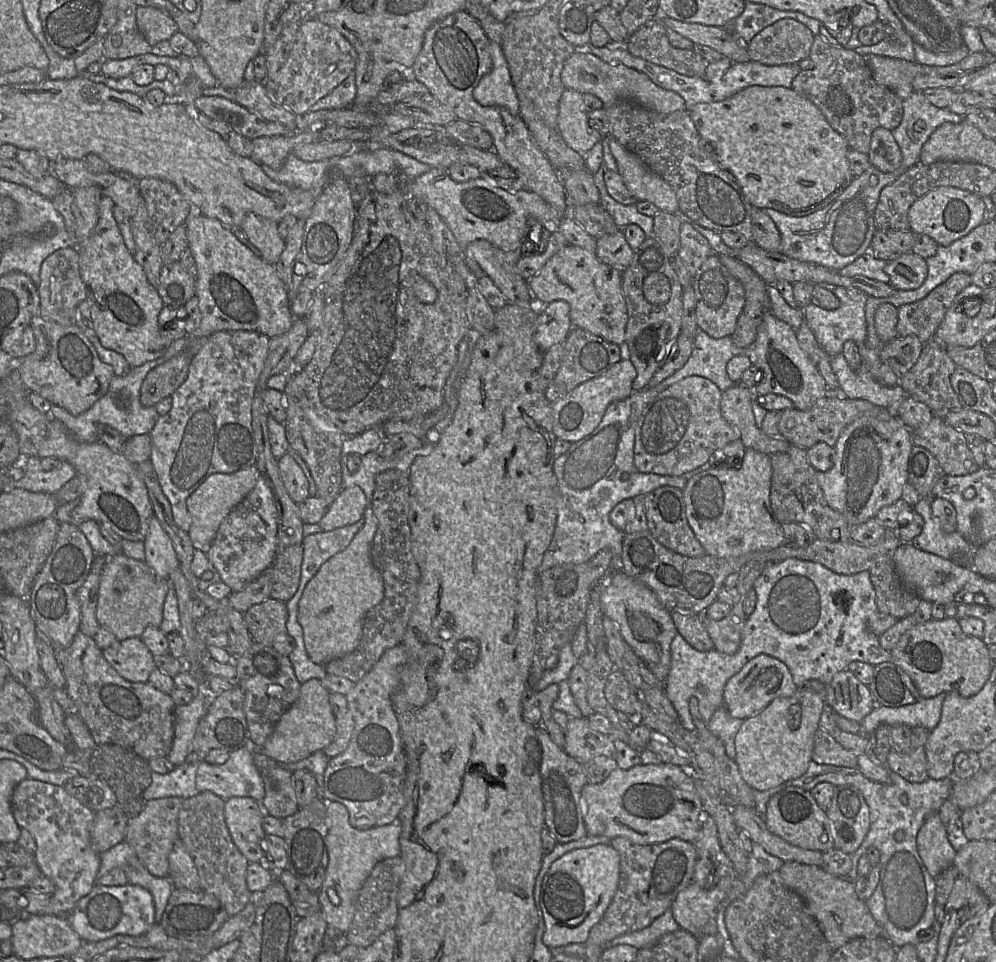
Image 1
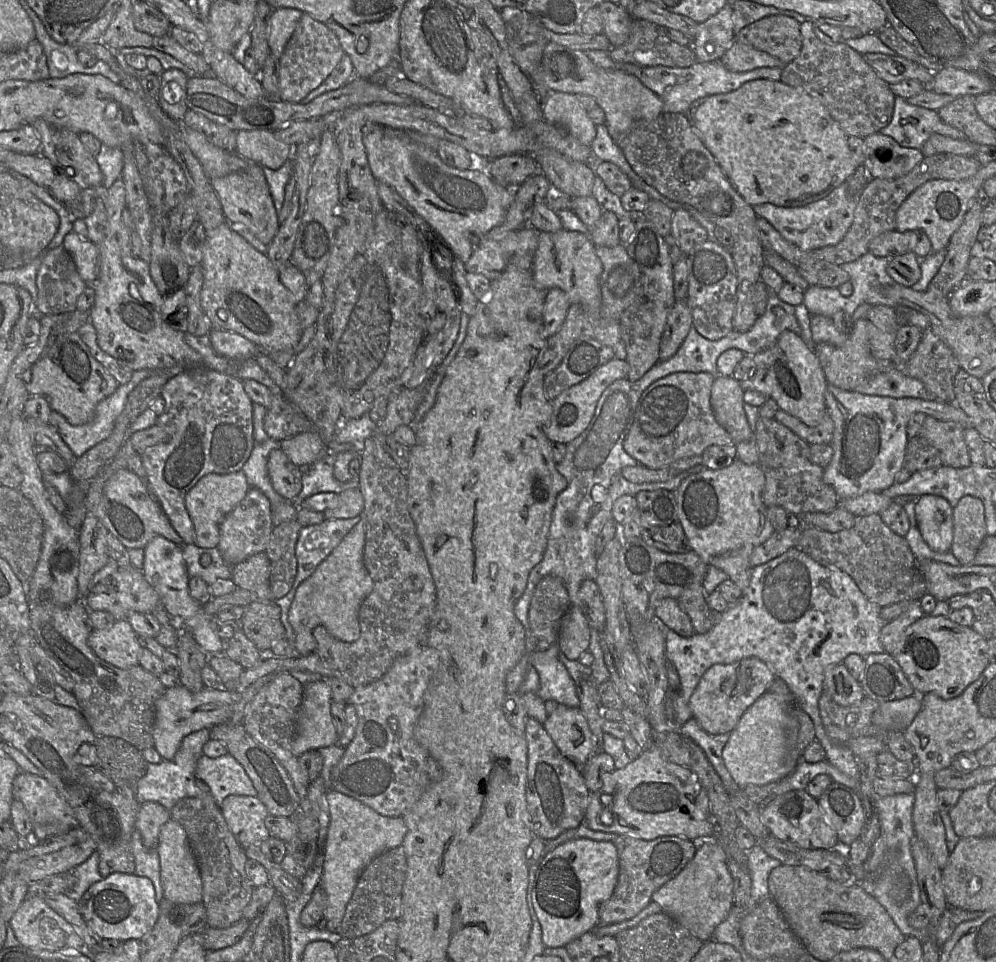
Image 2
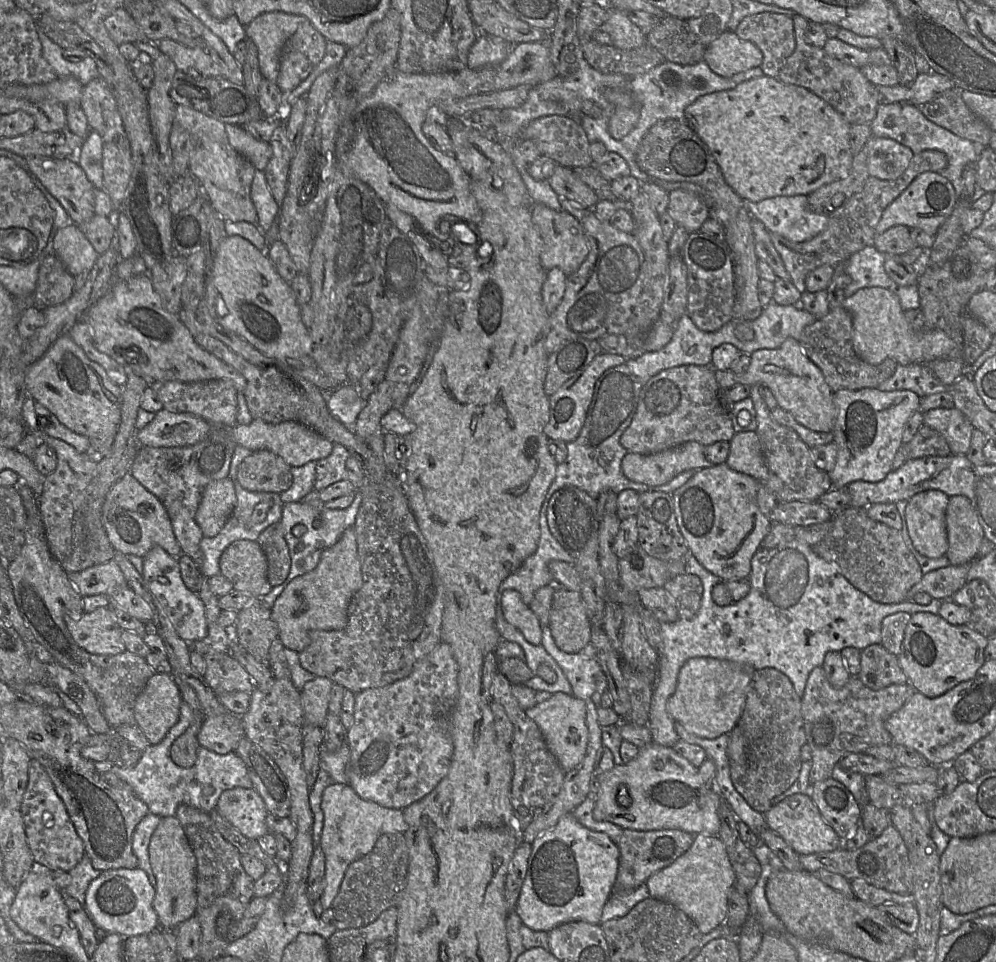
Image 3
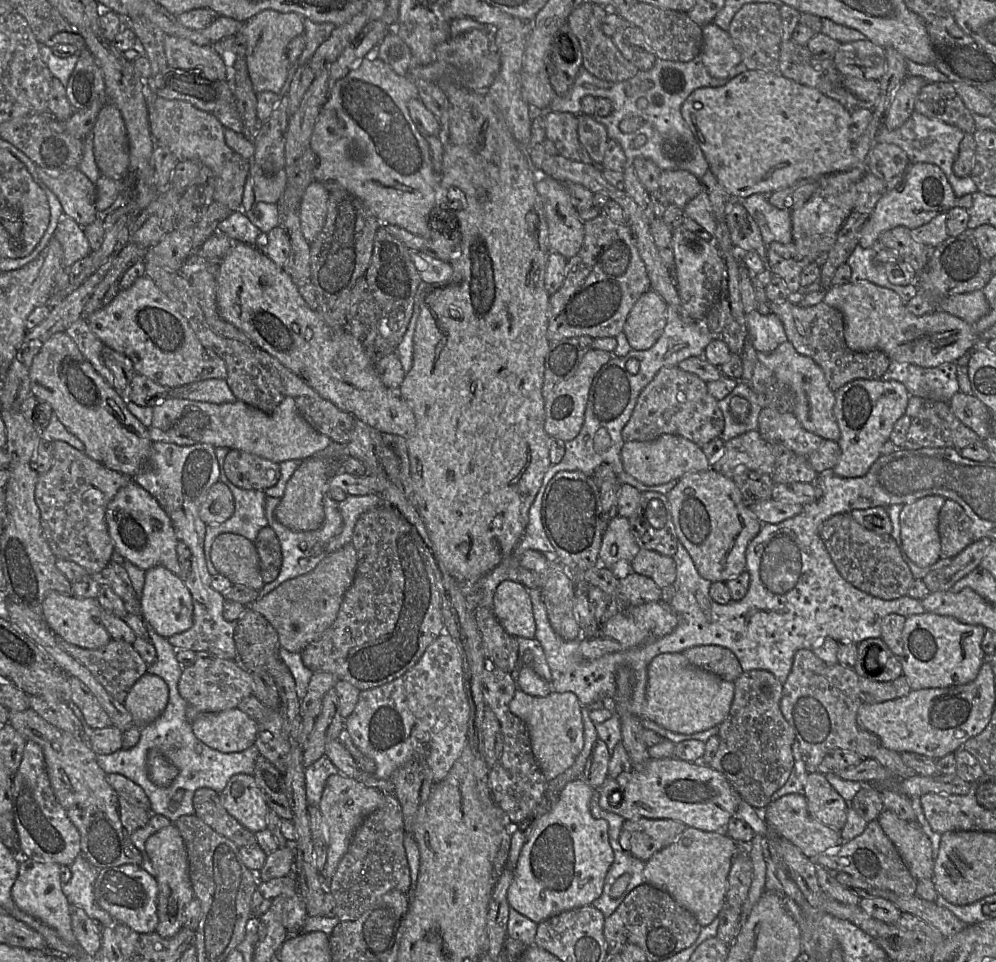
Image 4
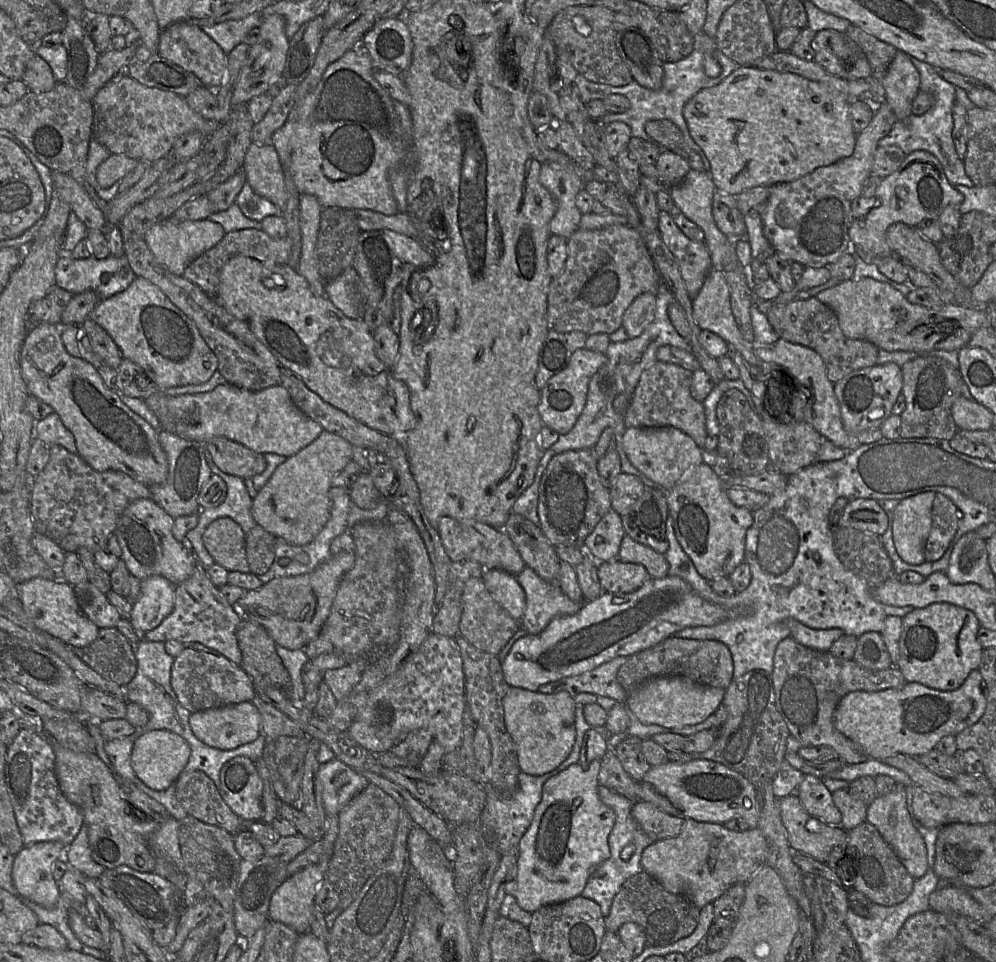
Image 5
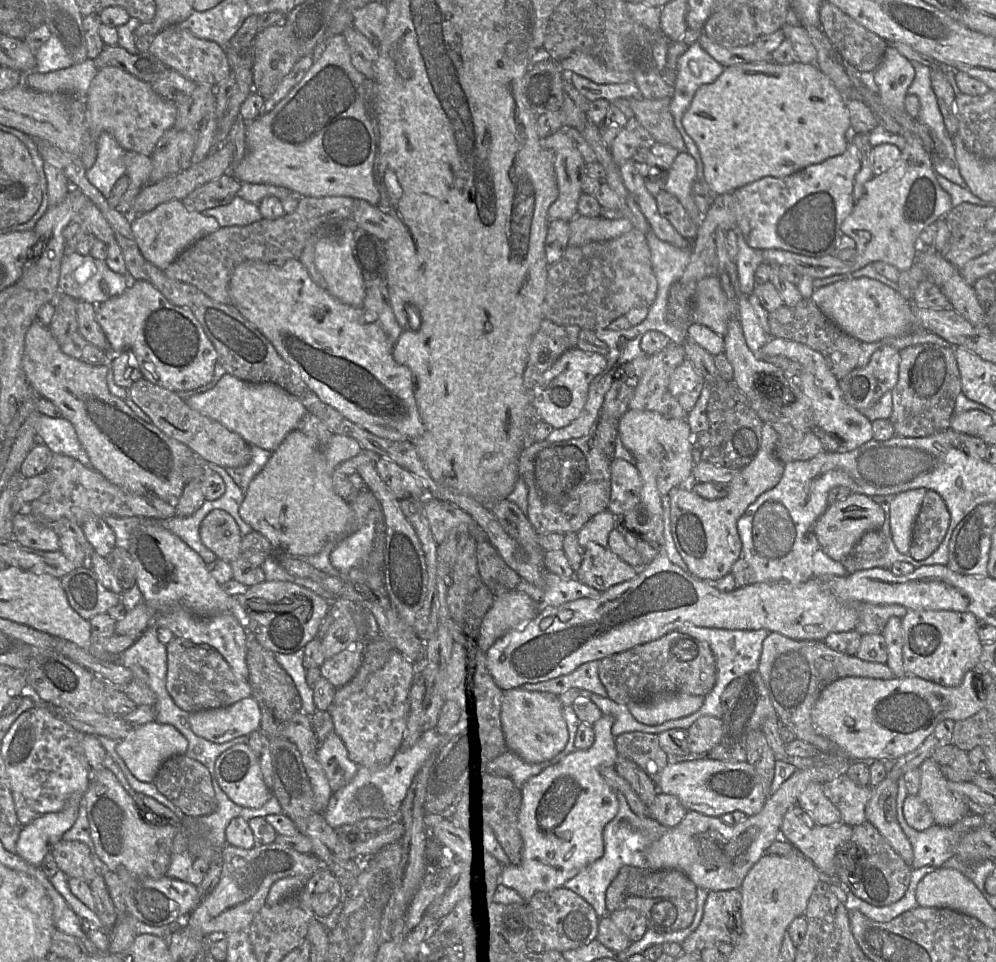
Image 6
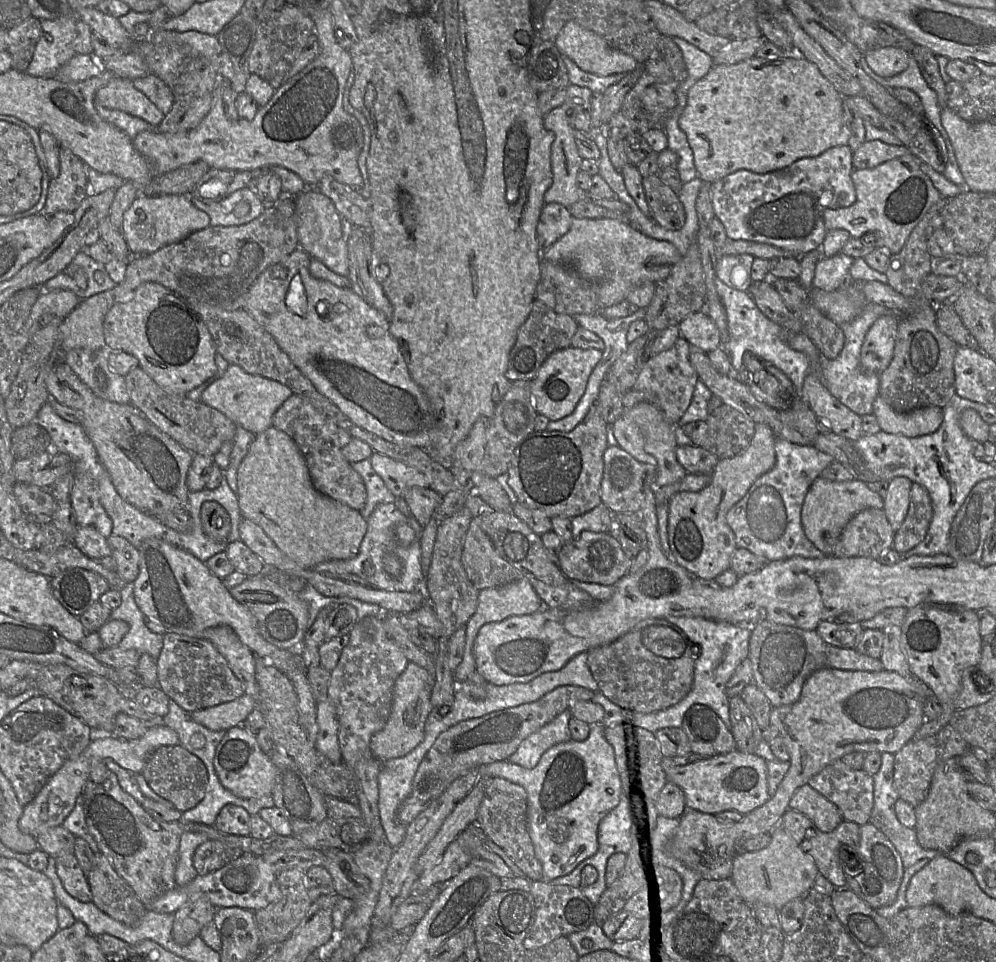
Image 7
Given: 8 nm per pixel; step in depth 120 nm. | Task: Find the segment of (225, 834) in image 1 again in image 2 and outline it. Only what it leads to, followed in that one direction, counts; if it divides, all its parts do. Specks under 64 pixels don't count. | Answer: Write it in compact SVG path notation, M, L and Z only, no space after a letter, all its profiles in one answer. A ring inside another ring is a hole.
M196 779L196 785L203 793L198 797L179 800L170 811L171 817L185 830L200 871L207 928L226 928L242 919L243 911L251 900L254 887L245 870L248 857L230 831L207 784Z

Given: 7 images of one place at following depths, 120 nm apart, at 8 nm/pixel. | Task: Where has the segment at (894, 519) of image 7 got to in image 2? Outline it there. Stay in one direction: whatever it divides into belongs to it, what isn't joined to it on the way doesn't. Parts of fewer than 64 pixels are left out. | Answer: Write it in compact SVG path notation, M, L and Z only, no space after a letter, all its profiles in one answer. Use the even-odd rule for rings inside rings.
M937 495L916 498L915 514L918 529L928 546L936 552L949 552L953 544L953 507Z

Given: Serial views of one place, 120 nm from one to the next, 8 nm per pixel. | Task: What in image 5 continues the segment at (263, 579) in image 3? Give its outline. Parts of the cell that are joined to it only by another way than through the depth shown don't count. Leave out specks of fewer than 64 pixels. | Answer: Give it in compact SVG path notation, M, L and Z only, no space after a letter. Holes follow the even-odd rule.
M221 517L210 523L204 531L203 543L216 564L229 572L250 572L246 534L230 517Z

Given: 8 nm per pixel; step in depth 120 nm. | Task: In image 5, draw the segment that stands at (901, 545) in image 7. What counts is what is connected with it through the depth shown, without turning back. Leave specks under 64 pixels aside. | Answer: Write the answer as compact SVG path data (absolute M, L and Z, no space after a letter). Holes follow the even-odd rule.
M936 493L932 506L932 527L925 546L925 560L939 560L958 530L961 518L957 506L945 495Z

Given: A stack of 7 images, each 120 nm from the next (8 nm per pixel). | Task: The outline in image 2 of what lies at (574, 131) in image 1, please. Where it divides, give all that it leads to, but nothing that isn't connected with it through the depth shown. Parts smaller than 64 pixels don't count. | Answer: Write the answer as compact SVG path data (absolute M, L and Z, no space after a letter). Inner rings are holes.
M552 91L541 102L544 119L566 128L582 144L591 146L597 129L576 94Z

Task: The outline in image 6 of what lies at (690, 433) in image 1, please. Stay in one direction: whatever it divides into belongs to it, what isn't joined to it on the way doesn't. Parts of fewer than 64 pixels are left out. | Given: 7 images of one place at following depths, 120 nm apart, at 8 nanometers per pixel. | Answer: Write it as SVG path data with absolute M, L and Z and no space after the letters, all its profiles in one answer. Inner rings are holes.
M673 342L662 351L650 355L629 408L655 411L667 418L686 419L688 412L668 388L671 374L685 359L683 344Z

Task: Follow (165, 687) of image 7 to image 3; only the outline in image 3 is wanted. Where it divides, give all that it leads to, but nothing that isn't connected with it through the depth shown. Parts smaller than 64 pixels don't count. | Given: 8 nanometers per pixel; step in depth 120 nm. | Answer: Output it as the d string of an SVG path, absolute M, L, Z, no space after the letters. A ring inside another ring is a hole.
M228 653L204 656L207 669L203 678L216 695L230 692L252 693L256 687L246 669Z

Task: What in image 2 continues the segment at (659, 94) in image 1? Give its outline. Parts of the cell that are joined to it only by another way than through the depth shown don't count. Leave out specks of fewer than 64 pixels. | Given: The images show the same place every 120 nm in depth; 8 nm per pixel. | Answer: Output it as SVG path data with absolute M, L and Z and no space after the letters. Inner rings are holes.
M549 42L543 51L540 67L531 75L534 85L544 85L548 90L592 96L605 112L605 126L613 140L618 139L637 121L650 121L663 113L663 101L636 76L621 70L604 69L594 64L583 50L571 49Z

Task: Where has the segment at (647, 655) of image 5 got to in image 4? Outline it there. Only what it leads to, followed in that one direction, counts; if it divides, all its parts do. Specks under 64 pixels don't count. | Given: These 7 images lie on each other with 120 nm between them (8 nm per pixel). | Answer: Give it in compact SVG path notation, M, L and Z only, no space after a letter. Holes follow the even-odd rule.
M702 645L682 652L695 667L734 682L744 673L736 655L729 649L717 645Z

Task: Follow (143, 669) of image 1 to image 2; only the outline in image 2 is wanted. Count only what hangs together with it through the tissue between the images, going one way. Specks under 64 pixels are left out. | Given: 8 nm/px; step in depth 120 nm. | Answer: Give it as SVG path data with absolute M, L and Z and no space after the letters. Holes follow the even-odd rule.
M127 620L115 621L108 629L93 629L88 645L100 659L120 669L139 665L143 649Z

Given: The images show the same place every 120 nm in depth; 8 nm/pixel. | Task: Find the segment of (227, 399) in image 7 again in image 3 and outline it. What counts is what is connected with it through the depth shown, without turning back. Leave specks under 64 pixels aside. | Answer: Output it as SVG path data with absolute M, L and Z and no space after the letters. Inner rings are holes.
M164 408L155 413L154 419L137 432L137 438L142 446L151 447L184 447L197 444L210 433L210 424L191 413L175 413ZM253 419L249 424L237 423L231 429L231 436L239 446L252 452L269 450L282 457L292 467L299 467L311 461L318 461L330 455L333 443L312 429L295 421L284 421L279 424L267 423L261 419Z

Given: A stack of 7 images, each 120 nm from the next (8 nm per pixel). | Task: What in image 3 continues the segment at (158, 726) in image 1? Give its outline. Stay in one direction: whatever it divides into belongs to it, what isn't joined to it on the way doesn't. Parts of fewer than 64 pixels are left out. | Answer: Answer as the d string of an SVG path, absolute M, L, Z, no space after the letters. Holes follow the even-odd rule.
M25 484L18 486L26 510L25 542L20 553L11 561L5 562L5 571L13 591L13 596L25 625L32 632L35 640L50 654L53 661L81 677L99 701L103 716L111 730L124 725L137 725L134 707L137 697L145 688L148 680L155 673L146 660L128 650L116 655L91 654L79 647L66 626L66 617L78 619L84 612L82 596L68 578L68 573L50 553L45 530L38 508L38 496Z

